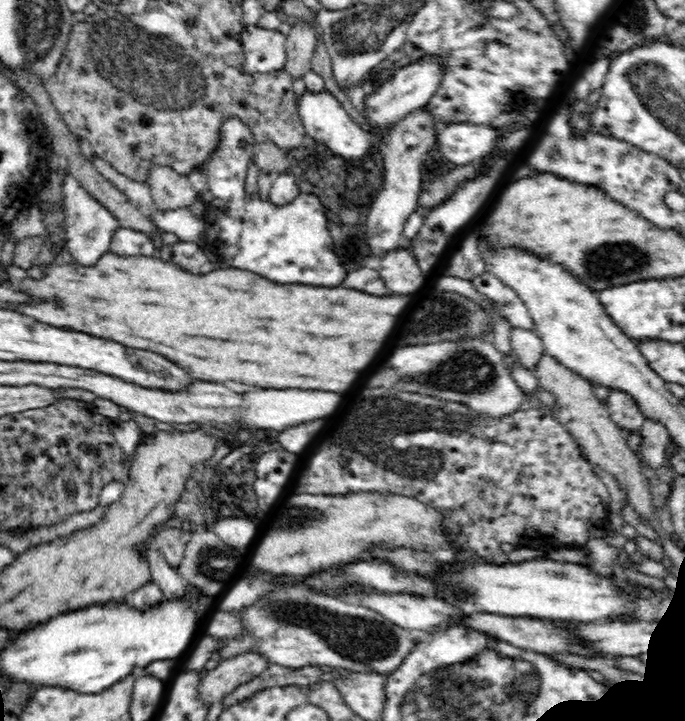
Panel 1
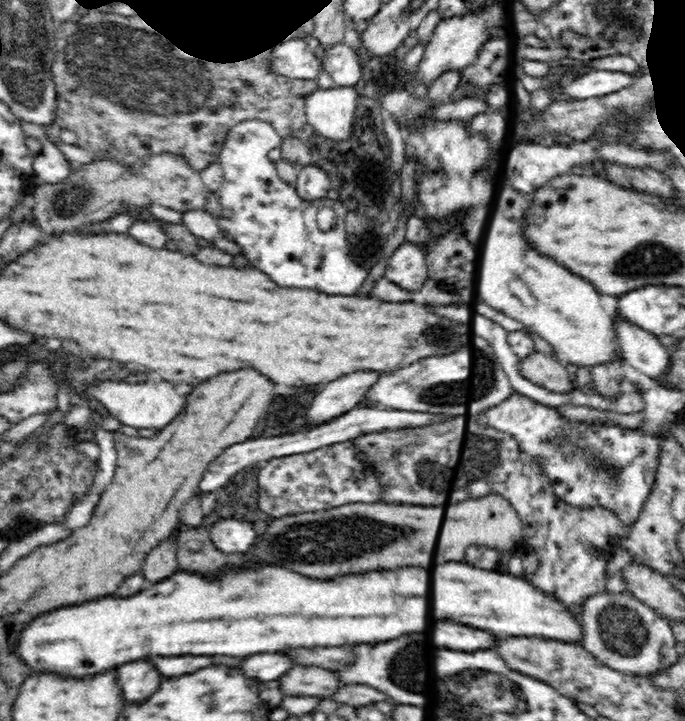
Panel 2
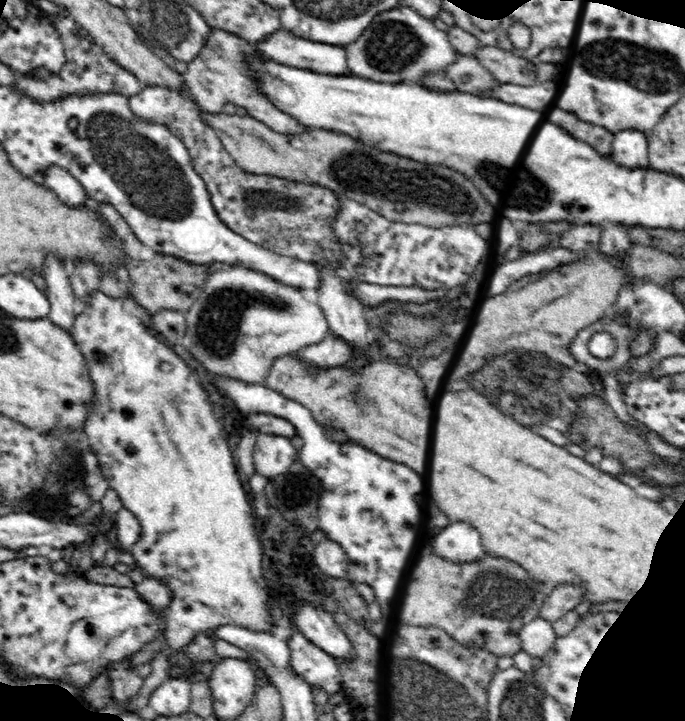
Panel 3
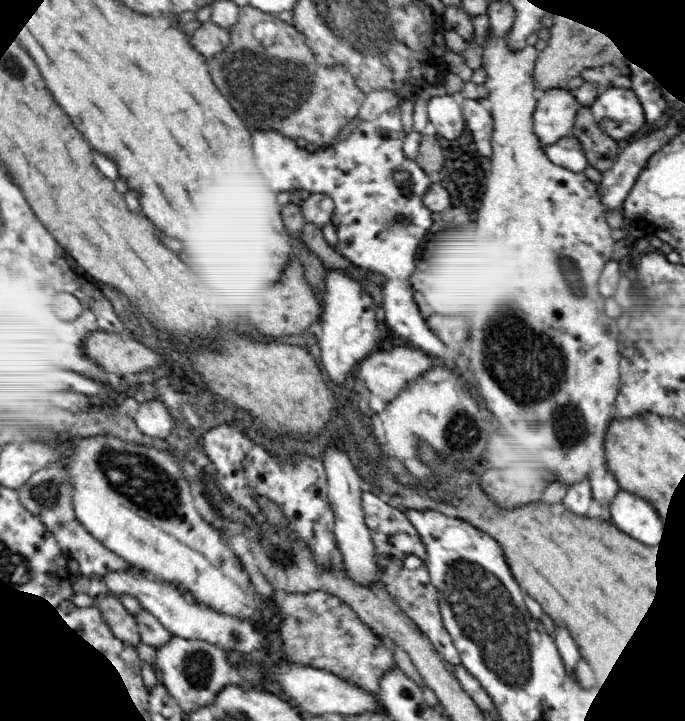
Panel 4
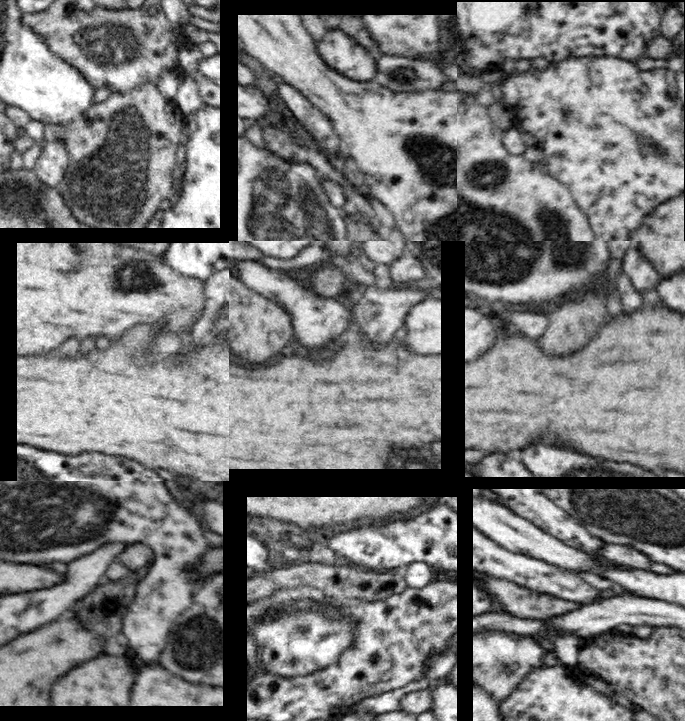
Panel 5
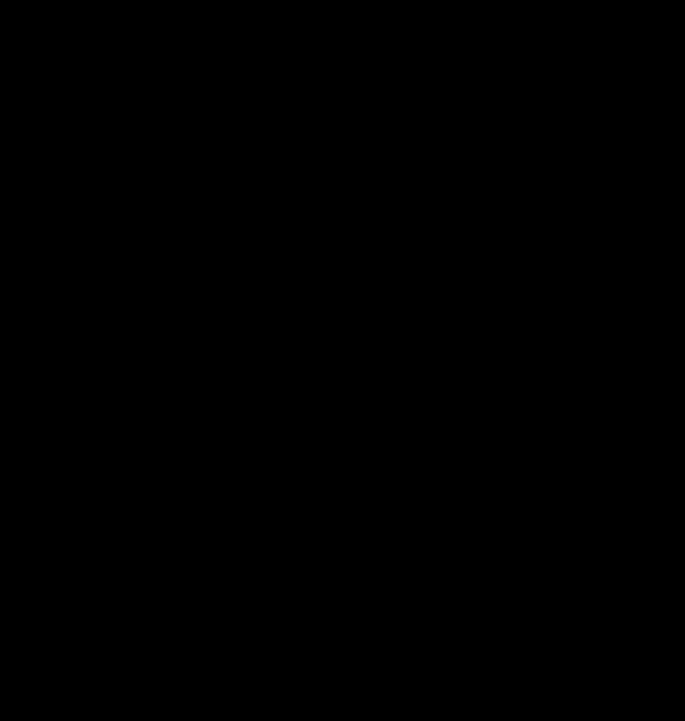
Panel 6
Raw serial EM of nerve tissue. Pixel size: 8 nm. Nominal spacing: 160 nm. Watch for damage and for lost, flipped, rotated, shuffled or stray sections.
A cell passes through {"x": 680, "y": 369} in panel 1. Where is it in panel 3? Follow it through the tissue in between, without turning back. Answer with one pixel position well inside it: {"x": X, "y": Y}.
{"x": 60, "y": 296}

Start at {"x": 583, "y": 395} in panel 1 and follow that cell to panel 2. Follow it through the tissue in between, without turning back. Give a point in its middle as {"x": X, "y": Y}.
{"x": 549, "y": 373}

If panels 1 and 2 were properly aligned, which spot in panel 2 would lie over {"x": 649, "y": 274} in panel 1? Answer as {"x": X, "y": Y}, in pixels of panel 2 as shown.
{"x": 646, "y": 276}

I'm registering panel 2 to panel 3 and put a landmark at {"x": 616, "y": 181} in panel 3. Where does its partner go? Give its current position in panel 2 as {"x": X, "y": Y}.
{"x": 145, "y": 635}

